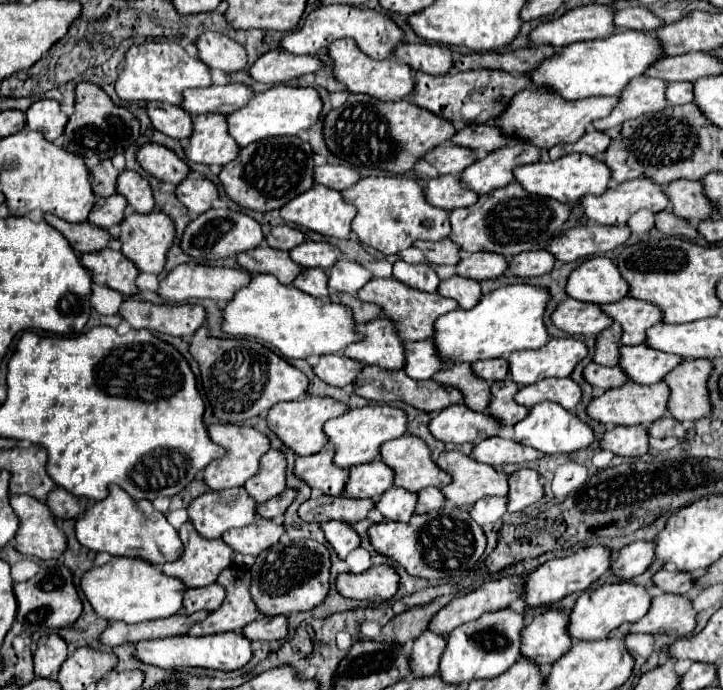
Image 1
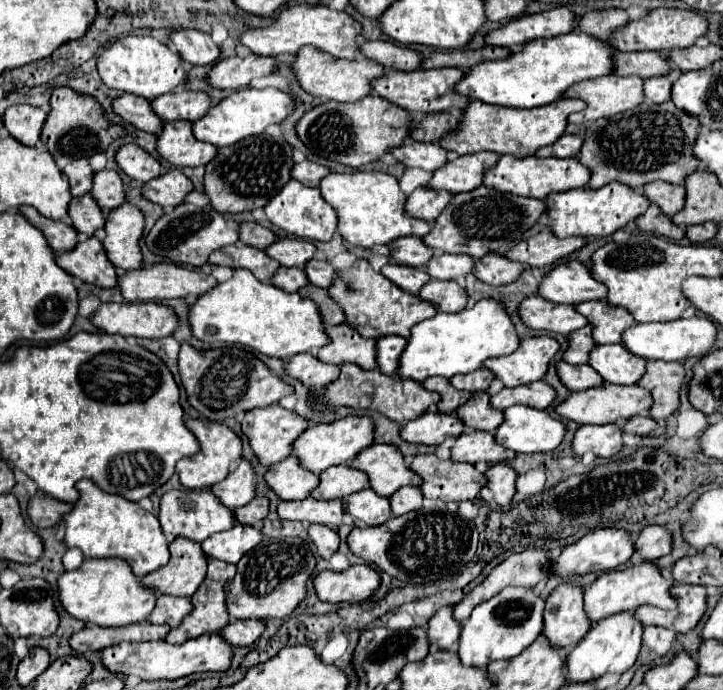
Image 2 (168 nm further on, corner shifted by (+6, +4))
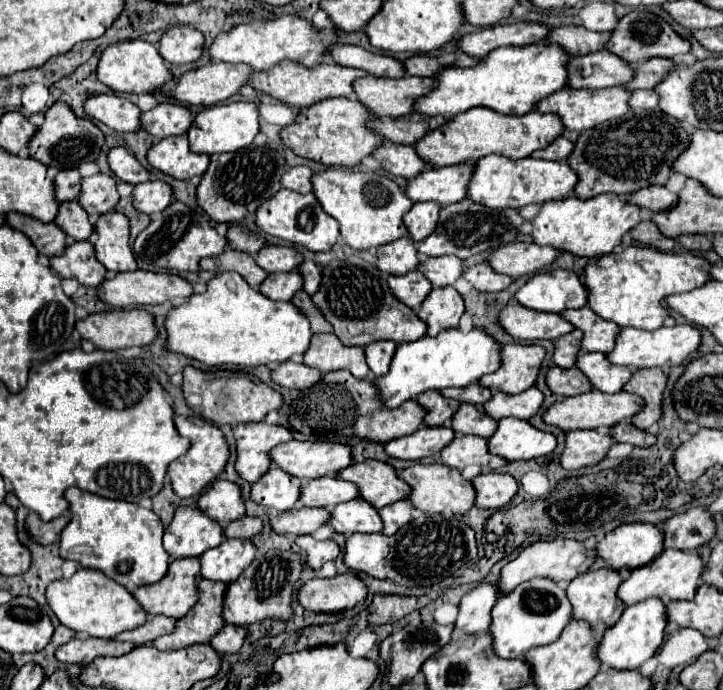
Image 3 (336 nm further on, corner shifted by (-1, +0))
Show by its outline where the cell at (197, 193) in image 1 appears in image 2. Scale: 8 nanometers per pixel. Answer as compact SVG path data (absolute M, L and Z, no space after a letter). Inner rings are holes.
M173 169L169 173L163 173L151 181L147 181L143 187L143 197L155 205L161 207L175 207L183 203L185 195L193 191L193 183L179 171Z

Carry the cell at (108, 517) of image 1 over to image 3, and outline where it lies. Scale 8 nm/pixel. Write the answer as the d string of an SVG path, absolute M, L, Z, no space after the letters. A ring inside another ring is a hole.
M70 487L64 497L70 501L72 511L70 523L60 533L60 555L64 559L74 559L80 567L100 569L130 591L156 583L166 575L170 557L162 547L164 525L154 511L128 501L102 499L78 487Z

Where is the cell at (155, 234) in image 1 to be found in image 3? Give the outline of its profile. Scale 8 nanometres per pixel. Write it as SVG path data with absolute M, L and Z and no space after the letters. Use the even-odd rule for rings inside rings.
M104 213L94 227L96 257L108 271L136 271L136 259L130 249L130 221L124 213Z

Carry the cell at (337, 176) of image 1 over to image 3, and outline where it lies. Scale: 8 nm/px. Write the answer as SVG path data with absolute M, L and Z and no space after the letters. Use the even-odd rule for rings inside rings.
M298 165L298 167L290 167L284 175L282 175L282 185L286 189L298 191L298 193L312 193L312 175L314 171L306 165Z

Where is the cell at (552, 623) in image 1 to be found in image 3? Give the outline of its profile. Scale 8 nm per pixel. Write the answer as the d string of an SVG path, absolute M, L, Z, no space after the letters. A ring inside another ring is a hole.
M614 569L588 571L588 573L582 573L580 577L572 579L566 589L568 601L572 605L572 619L586 621L590 625L590 629L594 631L594 635L602 635L608 627L612 627L620 619L622 611L626 609L626 605L622 605L616 597L616 589L620 583L622 583L622 577Z

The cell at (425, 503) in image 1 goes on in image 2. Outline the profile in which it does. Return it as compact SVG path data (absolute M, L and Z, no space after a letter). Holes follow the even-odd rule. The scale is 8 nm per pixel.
M403 487L389 497L389 503L391 503L393 517L399 517L399 515L405 515L407 511L421 509L423 495L419 493L419 487Z

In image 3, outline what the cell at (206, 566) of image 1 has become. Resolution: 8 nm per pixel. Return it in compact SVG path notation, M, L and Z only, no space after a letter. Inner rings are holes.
M176 559L162 581L142 585L132 593L146 613L180 619L198 601L198 577L200 559Z

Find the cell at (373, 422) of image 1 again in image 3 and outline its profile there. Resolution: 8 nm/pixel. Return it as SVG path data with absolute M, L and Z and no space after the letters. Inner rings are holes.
M296 439L274 447L270 451L270 457L274 465L296 475L298 479L318 479L324 475L336 475L354 461L350 443L312 443Z

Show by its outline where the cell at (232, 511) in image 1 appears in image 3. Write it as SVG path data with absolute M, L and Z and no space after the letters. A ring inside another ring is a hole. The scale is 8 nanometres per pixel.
M180 505L164 533L164 549L170 559L200 557L204 551L218 547L224 539L224 525L200 513L196 505Z

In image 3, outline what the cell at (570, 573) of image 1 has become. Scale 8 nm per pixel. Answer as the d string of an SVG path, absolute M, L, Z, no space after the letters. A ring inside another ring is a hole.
M626 523L594 545L596 557L610 569L636 569L662 553L662 531L650 523Z

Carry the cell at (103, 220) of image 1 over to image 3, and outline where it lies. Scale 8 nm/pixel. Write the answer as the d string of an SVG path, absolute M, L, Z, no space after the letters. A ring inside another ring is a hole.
M78 201L60 203L56 225L60 225L74 241L84 241L94 233L94 225L90 223L90 217L78 205Z

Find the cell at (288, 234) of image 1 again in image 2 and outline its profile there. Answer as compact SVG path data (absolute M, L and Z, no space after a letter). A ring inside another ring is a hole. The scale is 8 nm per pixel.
M241 223L239 225L239 241L257 249L265 249L275 241L275 235L271 229L261 227L259 223Z

